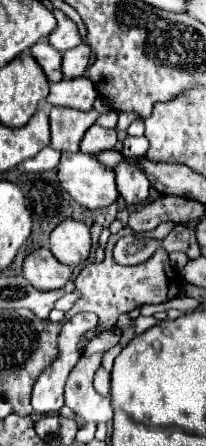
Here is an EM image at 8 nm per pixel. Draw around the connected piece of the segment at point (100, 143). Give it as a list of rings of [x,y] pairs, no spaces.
[[[94,124],[84,134],[80,150],[88,152],[88,154],[98,154],[98,152],[104,152],[104,150],[112,150],[116,146],[116,142],[118,142],[116,130],[106,130],[106,128]]]

